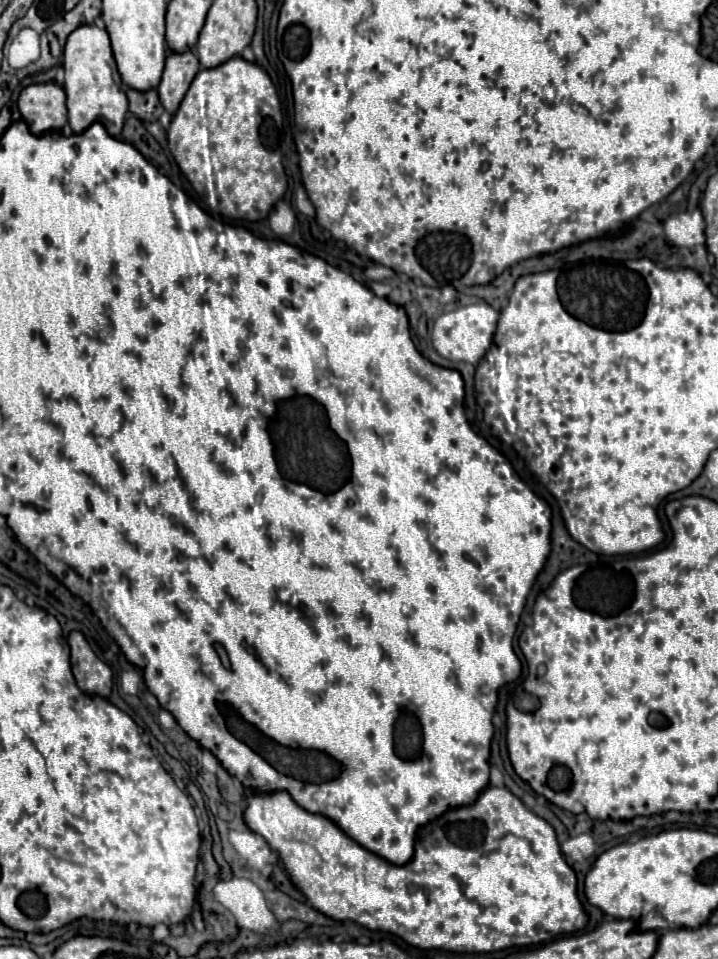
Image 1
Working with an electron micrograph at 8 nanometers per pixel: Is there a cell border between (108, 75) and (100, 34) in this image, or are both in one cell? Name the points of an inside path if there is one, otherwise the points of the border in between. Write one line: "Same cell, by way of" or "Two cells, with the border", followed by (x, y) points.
Same cell, by way of (101, 66), (101, 54)

